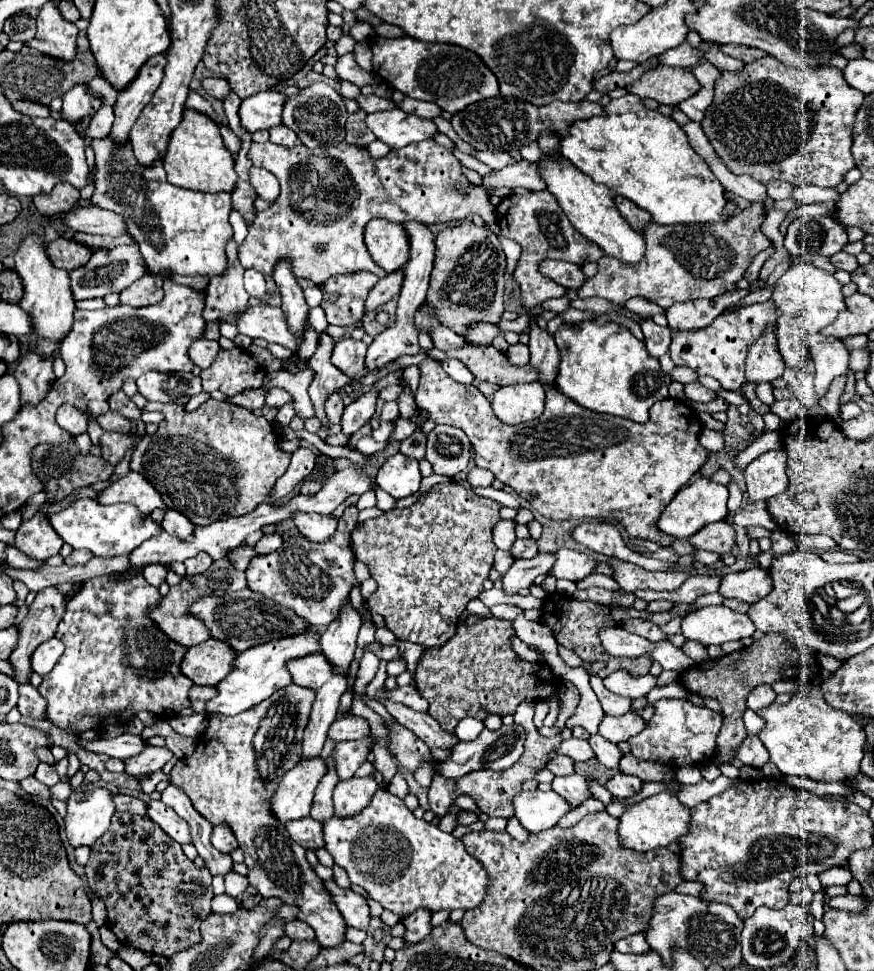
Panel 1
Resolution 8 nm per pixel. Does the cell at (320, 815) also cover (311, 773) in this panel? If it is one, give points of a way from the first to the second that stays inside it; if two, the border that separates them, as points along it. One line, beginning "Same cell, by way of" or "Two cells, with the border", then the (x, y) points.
Two cells, with the border (310, 816), (315, 798), (315, 789), (328, 771)

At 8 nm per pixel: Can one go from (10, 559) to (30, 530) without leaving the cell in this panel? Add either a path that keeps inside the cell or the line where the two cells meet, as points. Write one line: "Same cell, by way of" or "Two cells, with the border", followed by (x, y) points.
Two cells, with the border (14, 546), (17, 549), (19, 549), (19, 551), (22, 551), (25, 555), (27, 555), (27, 557), (30, 557), (32, 560), (42, 562)

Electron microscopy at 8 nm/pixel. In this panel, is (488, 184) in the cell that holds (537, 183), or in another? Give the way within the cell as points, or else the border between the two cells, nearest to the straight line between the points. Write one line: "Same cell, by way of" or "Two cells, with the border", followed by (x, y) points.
Same cell, by way of (512, 179)

